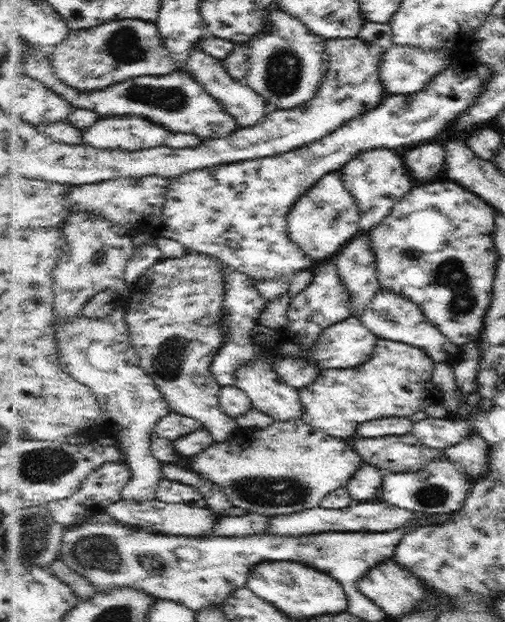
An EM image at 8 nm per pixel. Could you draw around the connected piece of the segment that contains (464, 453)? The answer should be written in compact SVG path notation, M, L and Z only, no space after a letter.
M476 431L466 436L455 446L449 447L447 453L458 471L465 471L473 483L488 470L489 445Z

